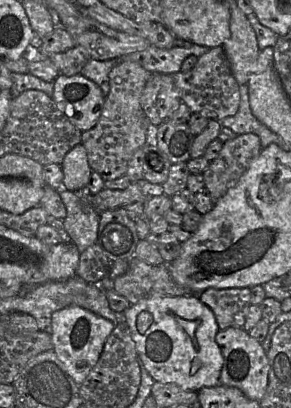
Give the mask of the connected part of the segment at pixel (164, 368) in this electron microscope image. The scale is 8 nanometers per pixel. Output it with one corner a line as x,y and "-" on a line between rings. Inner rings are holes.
198,295
142,299
130,304
122,313
122,321
130,330
137,355
156,382
171,383
196,392
221,384
224,358
215,339
219,327
212,310
200,301
-
141,312
149,312
153,317
145,333
137,329
137,318

